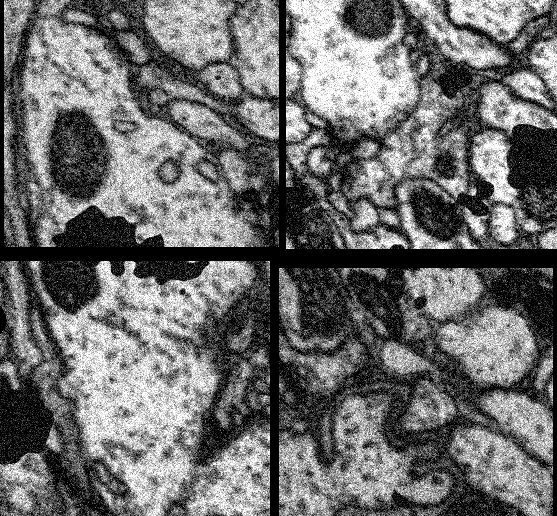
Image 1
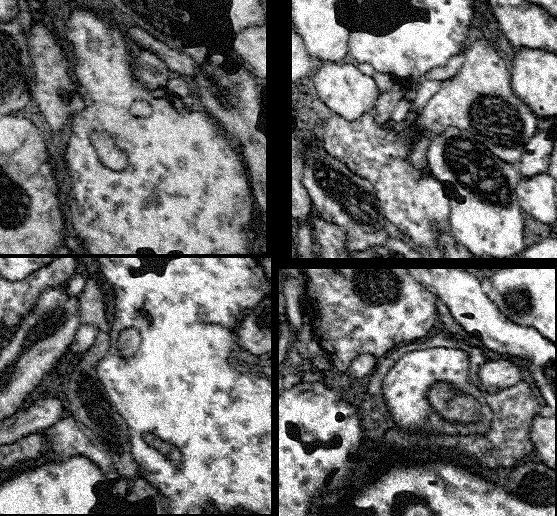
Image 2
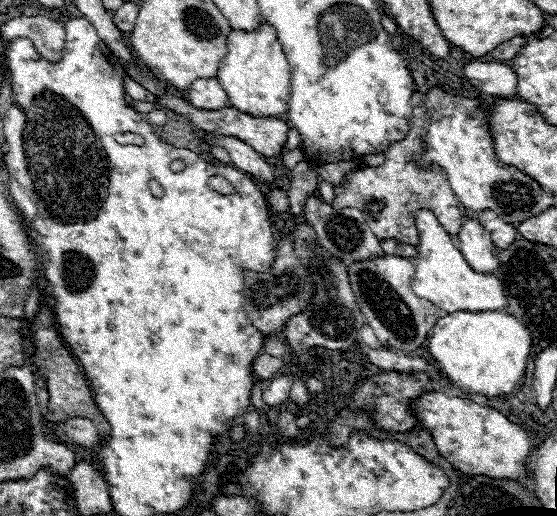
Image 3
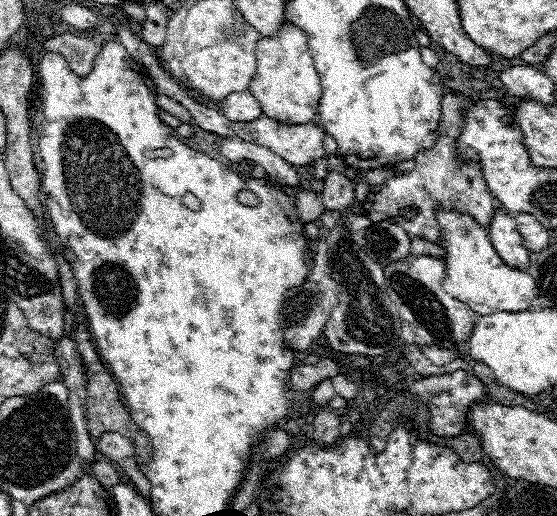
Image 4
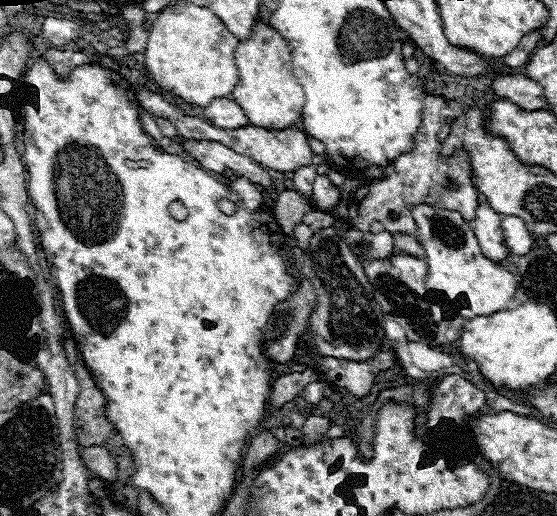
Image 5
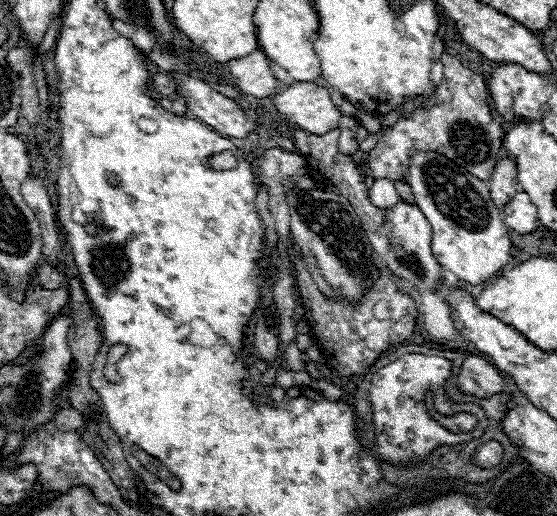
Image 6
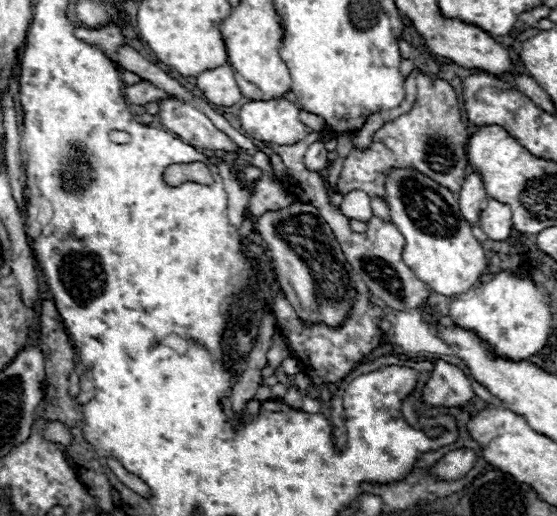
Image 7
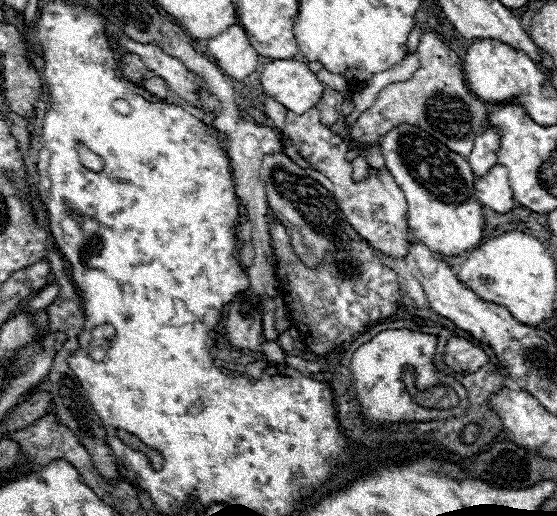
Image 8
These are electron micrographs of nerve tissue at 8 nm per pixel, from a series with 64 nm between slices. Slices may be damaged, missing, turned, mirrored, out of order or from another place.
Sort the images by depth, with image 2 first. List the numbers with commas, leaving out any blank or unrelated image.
2, 8, 6, 7, 1, 5, 4, 3

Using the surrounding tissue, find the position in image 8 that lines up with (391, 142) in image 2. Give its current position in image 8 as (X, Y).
(344, 133)

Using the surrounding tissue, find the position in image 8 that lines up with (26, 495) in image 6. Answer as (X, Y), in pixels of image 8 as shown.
(4, 475)

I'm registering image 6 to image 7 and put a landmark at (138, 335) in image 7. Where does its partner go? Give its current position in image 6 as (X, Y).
(163, 323)

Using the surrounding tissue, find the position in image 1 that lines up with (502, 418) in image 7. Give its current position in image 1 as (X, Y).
(491, 439)

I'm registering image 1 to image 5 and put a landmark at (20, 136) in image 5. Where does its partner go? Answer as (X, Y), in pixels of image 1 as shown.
(12, 91)

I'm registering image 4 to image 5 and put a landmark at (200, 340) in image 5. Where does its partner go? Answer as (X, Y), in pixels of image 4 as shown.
(214, 330)

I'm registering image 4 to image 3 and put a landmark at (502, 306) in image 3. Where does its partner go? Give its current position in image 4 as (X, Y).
(538, 311)

